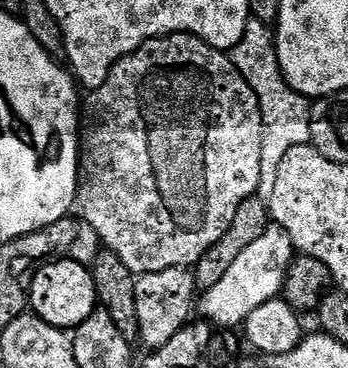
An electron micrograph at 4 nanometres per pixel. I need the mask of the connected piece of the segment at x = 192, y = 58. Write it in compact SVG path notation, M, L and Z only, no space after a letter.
M181 33L179 35L162 35L159 39L148 39L137 51L130 52L129 55L124 55L115 63L108 71L106 81L102 81L102 85L98 89L88 91L86 97L88 100L83 100L82 103L82 122L80 124L80 178L76 188L76 203L78 204L79 214L82 216L83 222L93 227L94 232L100 238L101 244L107 250L113 251L118 257L118 261L122 261L122 265L126 265L126 269L130 269L135 275L149 275L150 273L162 273L166 269L174 269L175 267L194 268L196 263L231 227L234 221L238 207L244 201L255 196L260 190L260 178L262 177L262 141L264 140L264 126L262 125L262 113L258 105L258 97L254 93L254 89L250 89L250 85L242 77L242 73L238 73L238 69L232 63L231 58L225 52L219 51L211 47L206 41L202 41L196 35Z

